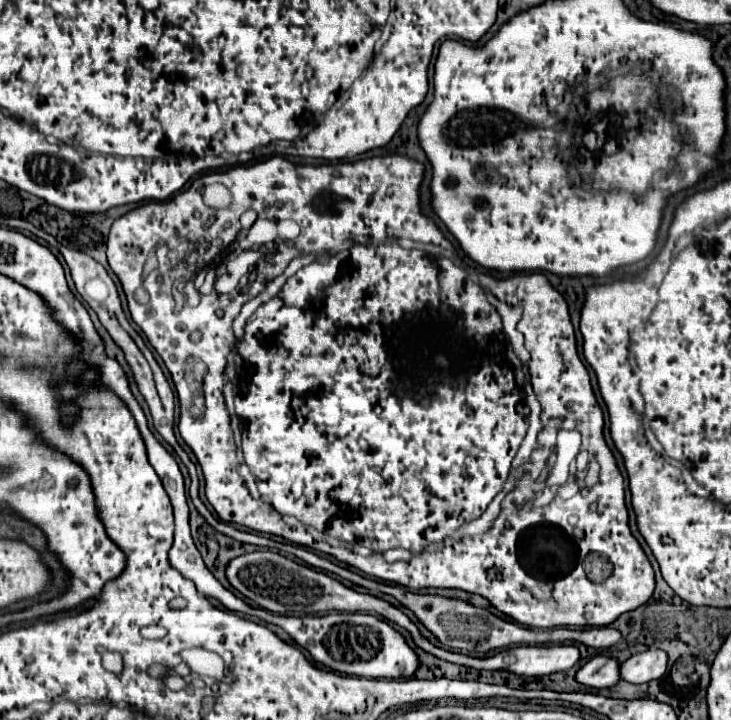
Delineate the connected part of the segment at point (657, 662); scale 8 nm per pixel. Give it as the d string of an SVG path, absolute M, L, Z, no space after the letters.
M649 648L631 656L627 662L621 664L621 678L631 684L645 684L651 682L667 670L667 652L661 648Z

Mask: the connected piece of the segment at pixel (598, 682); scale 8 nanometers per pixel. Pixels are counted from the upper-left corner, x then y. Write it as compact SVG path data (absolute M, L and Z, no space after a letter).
M595 656L575 676L581 684L589 688L609 688L619 680L619 660L611 656Z

